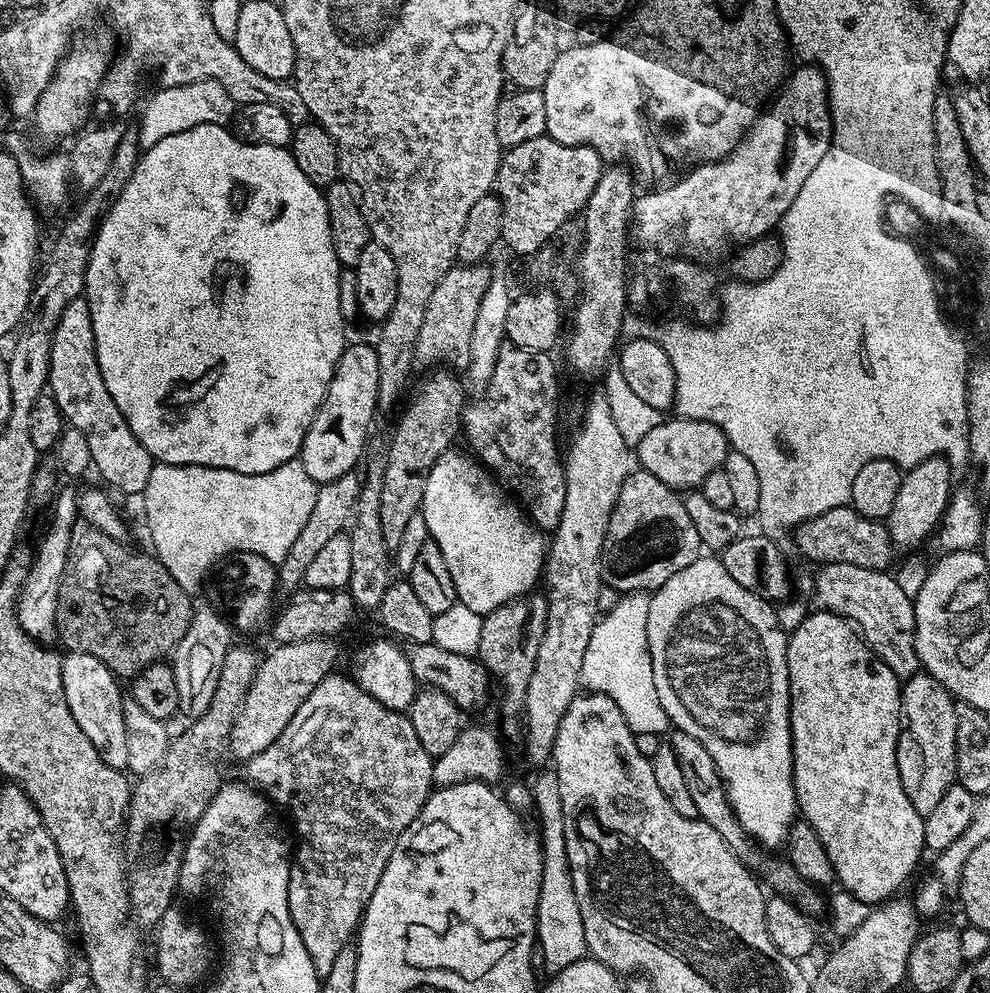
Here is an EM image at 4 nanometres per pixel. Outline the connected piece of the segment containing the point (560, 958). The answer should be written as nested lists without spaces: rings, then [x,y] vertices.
[[[563,823],[548,824],[542,828],[544,861],[542,862],[542,886],[538,890],[538,910],[536,911],[536,938],[538,956],[544,959],[548,974],[566,970],[574,962],[589,955],[586,929],[582,926],[582,910],[572,885],[572,871],[566,858],[566,838]]]

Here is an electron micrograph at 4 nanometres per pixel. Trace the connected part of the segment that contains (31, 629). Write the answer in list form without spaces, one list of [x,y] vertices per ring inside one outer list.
[[[75,491],[62,492],[55,497],[54,505],[56,504],[56,506],[52,510],[52,525],[49,526],[48,533],[45,534],[36,556],[34,552],[31,557],[28,576],[24,579],[24,589],[21,590],[20,597],[16,600],[16,617],[22,630],[26,635],[33,636],[45,646],[55,645],[58,640],[56,603],[60,593],[60,580],[64,577],[66,562],[72,552],[74,533],[77,531],[76,524],[78,525],[77,493]]]

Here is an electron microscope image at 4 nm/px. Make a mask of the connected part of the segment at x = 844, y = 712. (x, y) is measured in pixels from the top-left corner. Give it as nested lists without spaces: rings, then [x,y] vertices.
[[[819,610],[820,612],[812,612],[803,617],[797,623],[797,628],[790,632],[788,636],[788,685],[790,686],[790,726],[792,727],[792,777],[794,778],[794,790],[796,791],[796,806],[799,815],[802,819],[813,828],[814,832],[822,842],[822,846],[825,847],[826,854],[829,855],[830,862],[832,863],[833,870],[835,872],[835,879],[838,881],[839,887],[843,891],[849,892],[854,897],[861,899],[862,902],[871,906],[879,906],[895,897],[896,892],[904,883],[908,880],[908,875],[916,868],[916,863],[920,860],[920,855],[925,855],[926,849],[924,847],[924,817],[918,814],[918,811],[914,810],[913,803],[907,798],[905,791],[902,788],[902,781],[898,774],[898,762],[896,761],[896,743],[899,742],[900,729],[902,727],[902,715],[901,715],[901,681],[896,679],[894,670],[890,670],[890,666],[886,666],[886,662],[879,660],[873,652],[871,646],[865,641],[864,637],[860,635],[859,631],[853,625],[849,624],[843,616],[835,616],[833,612],[827,610]]]

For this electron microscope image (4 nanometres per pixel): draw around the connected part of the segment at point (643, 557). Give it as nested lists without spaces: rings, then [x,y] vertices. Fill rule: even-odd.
[[[633,471],[624,479],[618,502],[610,514],[610,526],[600,555],[603,583],[617,588],[617,593],[651,593],[661,588],[666,578],[674,578],[678,570],[690,566],[701,555],[702,545],[683,499],[654,474]],[[677,496],[677,497],[676,497]]]

